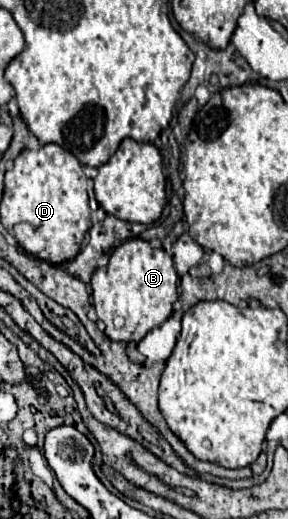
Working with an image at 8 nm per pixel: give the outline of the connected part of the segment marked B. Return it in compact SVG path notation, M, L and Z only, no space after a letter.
M140 237L128 239L114 249L106 267L92 275L92 305L98 319L106 325L106 335L112 341L140 341L150 329L162 325L170 313L172 303L178 299L176 269L173 259L164 249L154 249Z

